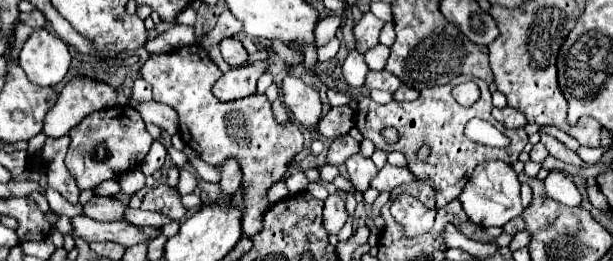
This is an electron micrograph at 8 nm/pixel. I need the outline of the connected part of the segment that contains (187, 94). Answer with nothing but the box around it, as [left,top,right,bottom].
[142,45,304,235]

